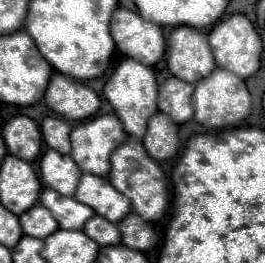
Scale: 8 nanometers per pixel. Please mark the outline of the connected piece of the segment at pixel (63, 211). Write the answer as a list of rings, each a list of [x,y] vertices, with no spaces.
[[[46,188],[40,194],[40,204],[52,212],[60,228],[64,230],[82,230],[84,224],[94,216],[94,210],[90,206],[76,202],[74,198],[62,196],[52,188]]]

